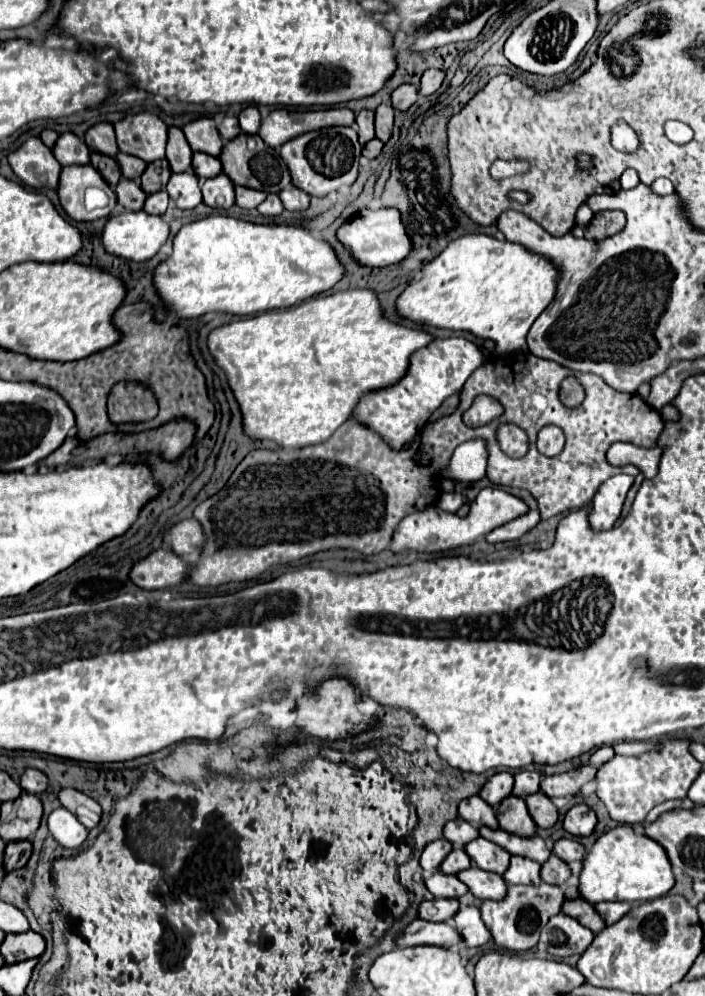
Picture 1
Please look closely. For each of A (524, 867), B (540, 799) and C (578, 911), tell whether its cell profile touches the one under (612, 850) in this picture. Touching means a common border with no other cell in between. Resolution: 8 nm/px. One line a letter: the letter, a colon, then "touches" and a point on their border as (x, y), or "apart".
A: apart
B: apart
C: touches (587, 901)

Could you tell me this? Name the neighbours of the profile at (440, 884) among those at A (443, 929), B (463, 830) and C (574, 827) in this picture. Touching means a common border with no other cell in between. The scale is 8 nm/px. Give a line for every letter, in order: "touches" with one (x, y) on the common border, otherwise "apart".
A: apart
B: apart
C: apart

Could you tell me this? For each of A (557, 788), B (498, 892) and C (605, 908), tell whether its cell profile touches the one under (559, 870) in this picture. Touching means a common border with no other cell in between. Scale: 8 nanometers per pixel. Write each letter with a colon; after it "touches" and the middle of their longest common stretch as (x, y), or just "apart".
A: apart
B: apart
C: apart

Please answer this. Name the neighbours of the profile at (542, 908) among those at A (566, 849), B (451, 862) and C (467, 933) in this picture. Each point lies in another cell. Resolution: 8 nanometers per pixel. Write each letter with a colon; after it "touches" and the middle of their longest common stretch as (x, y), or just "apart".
A: apart
B: apart
C: touches (485, 925)

